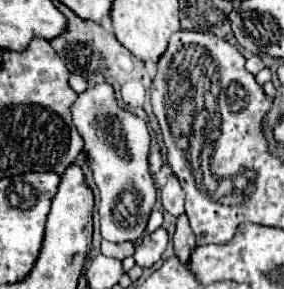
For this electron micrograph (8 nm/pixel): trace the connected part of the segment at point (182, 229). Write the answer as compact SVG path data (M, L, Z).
M187 216L177 218L177 230L173 234L173 244L175 244L175 254L181 262L187 262L193 248L195 248L195 236L191 232Z

